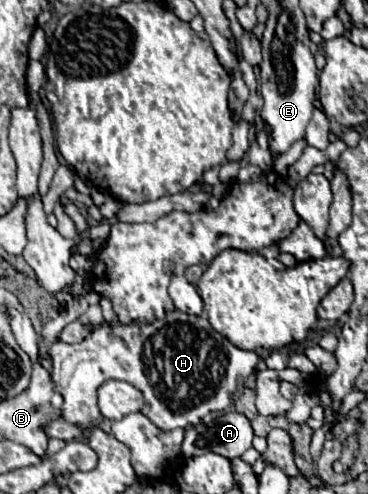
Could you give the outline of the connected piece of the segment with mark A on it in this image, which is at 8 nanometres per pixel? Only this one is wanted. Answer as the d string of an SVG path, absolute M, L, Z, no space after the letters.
M213 413L205 417L199 425L187 429L183 441L183 455L203 455L219 453L227 459L241 457L253 441L253 429L245 415L231 413Z

